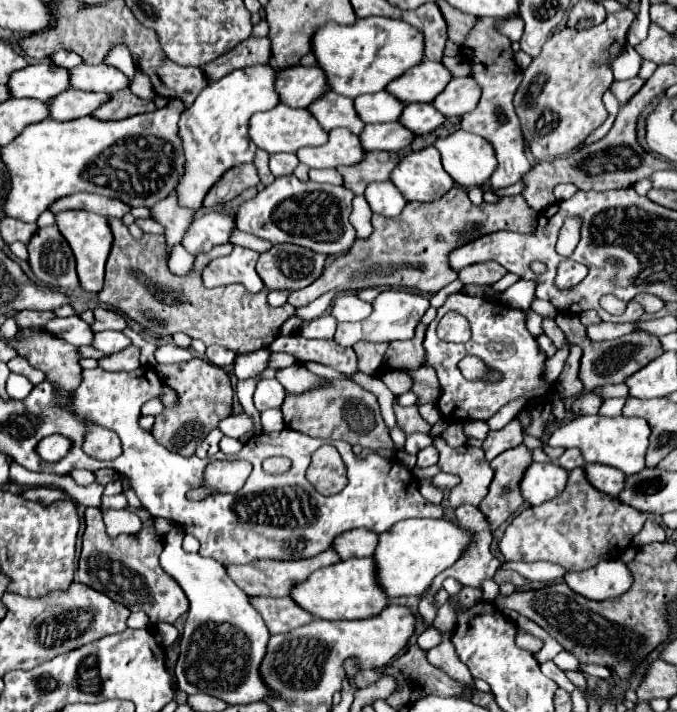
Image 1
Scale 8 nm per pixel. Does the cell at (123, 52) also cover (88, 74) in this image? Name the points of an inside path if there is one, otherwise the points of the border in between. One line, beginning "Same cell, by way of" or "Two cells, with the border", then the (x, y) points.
Two cells, with the border (102, 64), (107, 64), (116, 67), (117, 69), (119, 69), (119, 71), (122, 71), (130, 80)

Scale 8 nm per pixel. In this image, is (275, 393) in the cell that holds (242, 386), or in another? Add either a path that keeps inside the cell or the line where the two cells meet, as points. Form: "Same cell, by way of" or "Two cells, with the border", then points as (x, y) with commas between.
Two cells, with the border (258, 379), (256, 391), (253, 395), (253, 402), (256, 409), (260, 413)

